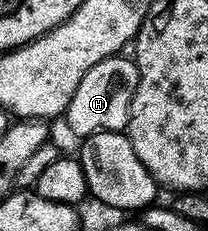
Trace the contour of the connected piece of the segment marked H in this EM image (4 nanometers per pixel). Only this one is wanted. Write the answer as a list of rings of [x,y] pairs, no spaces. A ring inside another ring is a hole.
[[[131,58],[103,59],[74,89],[74,97],[66,112],[68,127],[77,137],[93,135],[99,131],[124,131],[128,126],[128,114],[132,98],[138,89],[138,69]]]

